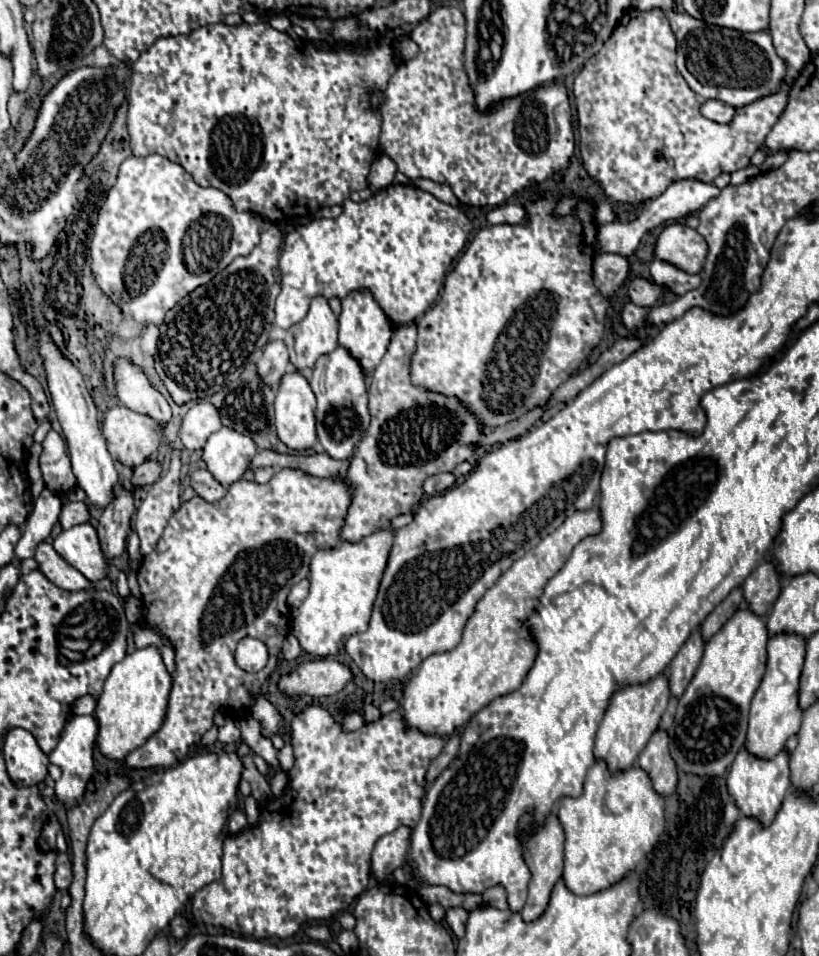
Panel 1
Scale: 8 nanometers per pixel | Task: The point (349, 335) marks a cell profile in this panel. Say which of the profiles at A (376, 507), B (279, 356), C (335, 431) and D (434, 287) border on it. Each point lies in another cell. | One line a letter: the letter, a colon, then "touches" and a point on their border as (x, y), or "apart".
A: touches (384, 354)
B: apart
C: touches (354, 358)
D: touches (375, 300)

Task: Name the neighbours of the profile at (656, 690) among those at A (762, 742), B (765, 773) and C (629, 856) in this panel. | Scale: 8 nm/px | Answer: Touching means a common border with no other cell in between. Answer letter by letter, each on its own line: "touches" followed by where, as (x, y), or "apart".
A: apart
B: apart
C: touches (610, 770)

